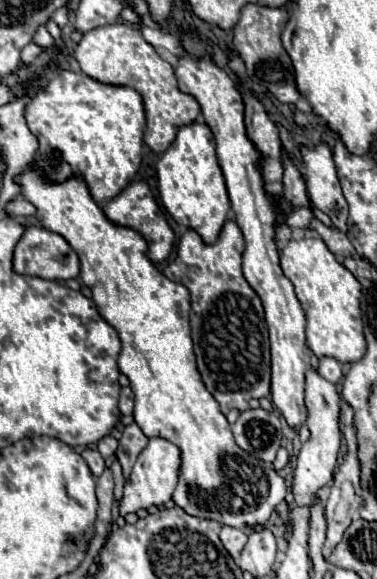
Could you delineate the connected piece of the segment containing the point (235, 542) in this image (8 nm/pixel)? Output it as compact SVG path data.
M223 526L219 538L221 538L223 546L227 548L227 552L237 560L239 554L241 554L241 550L243 550L243 546L245 546L245 542L247 542L247 534L243 530L239 530L239 528Z

